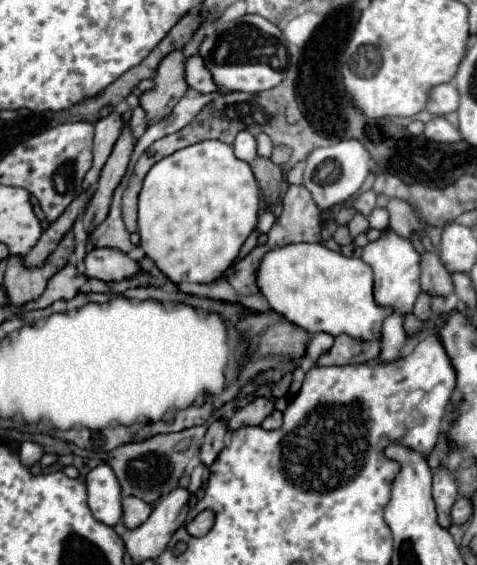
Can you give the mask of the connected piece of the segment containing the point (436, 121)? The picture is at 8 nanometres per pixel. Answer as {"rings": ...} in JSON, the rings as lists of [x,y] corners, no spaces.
{"rings":[[[434,116],[430,122],[426,122],[424,136],[428,140],[444,142],[444,144],[452,144],[452,142],[460,140],[460,132],[444,116]]]}

